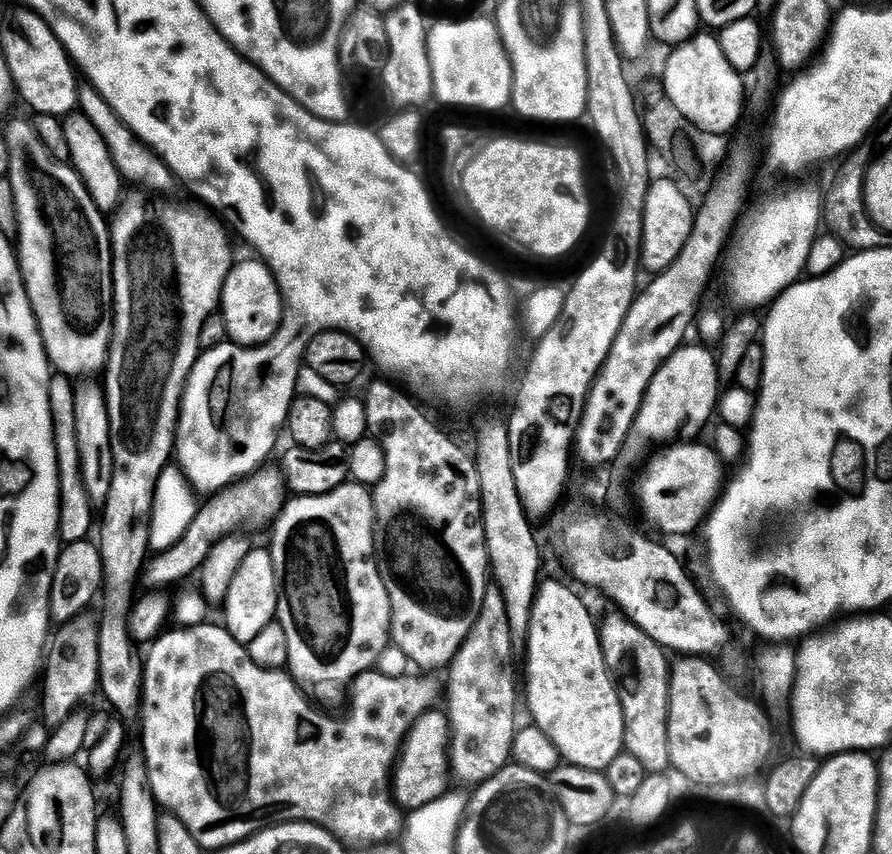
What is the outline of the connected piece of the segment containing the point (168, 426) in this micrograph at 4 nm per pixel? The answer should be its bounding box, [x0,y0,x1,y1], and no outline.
[98,198,234,722]

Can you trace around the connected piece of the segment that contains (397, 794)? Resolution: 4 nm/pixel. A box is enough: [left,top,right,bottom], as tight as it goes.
[390,710,450,810]

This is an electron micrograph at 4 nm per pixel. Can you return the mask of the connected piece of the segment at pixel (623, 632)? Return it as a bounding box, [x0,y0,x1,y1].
[598,610,672,773]

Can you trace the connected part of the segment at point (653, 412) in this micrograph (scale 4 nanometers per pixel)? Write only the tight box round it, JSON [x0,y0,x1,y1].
[636,343,722,442]

